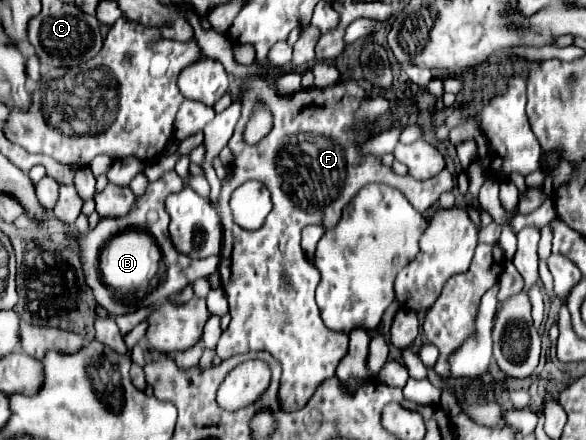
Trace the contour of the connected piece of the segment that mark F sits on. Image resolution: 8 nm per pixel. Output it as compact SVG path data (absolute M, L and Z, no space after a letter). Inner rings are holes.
M347 74L343 76L343 80L339 84L331 86L331 88L299 90L293 96L289 96L287 100L283 100L281 96L275 96L275 88L265 80L251 82L247 88L243 88L243 92L247 92L247 96L243 96L243 114L235 128L233 138L229 140L229 148L235 154L235 172L233 172L233 180L229 184L223 184L221 204L219 204L221 224L223 224L223 248L221 248L219 274L221 274L221 286L225 290L225 296L231 298L231 322L229 322L227 330L221 334L221 340L217 344L217 356L227 360L233 354L251 352L251 350L271 352L283 366L281 390L279 390L281 408L283 410L299 410L299 408L303 408L303 404L307 404L307 400L313 396L313 392L317 390L317 386L323 380L335 376L335 370L349 346L347 334L333 332L331 328L323 326L323 320L319 316L319 308L315 300L315 291L321 276L319 276L319 270L315 268L315 264L307 258L307 254L301 248L301 230L309 224L323 224L325 228L333 228L339 222L341 210L345 208L345 204L349 204L363 186L373 184L373 182L389 184L389 186L401 190L405 194L405 198L415 206L417 212L425 212L433 202L439 200L439 196L443 192L453 188L453 176L449 170L441 170L441 174L427 178L423 182L415 180L411 176L401 176L401 180L399 180L399 176L391 168L385 168L381 164L381 158L363 156L359 152L359 144L363 142L361 136L367 138L369 124L365 122L365 124L357 126L353 114L359 108L359 102L365 96L365 92ZM323 100L325 102L331 100L331 108L321 106L321 104L325 104ZM257 102L263 102L267 106L267 110L271 112L273 128L261 142L251 146L243 140L243 130L245 130ZM303 118L309 118L309 126L307 126L309 134L301 134ZM295 158L301 158L299 166L295 164ZM249 180L263 182L269 188L271 200L273 200L273 210L269 212L267 222L259 230L245 230L245 228L237 226L233 222L233 214L229 208L229 200L231 200L231 194L235 192L235 188Z

